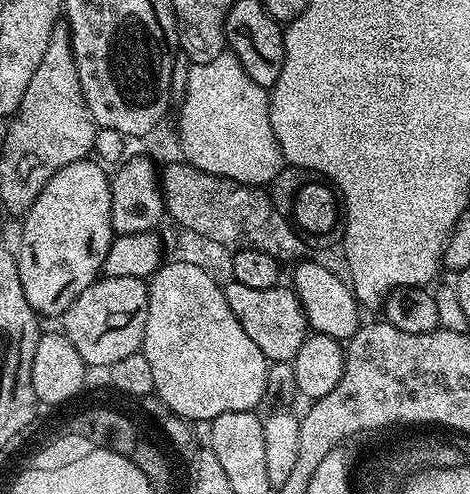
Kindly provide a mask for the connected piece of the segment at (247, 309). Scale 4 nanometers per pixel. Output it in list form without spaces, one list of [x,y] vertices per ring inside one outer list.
[[[237,282],[223,287],[225,301],[229,301],[229,309],[233,309],[233,317],[241,321],[241,329],[249,333],[257,349],[265,353],[271,363],[286,363],[294,360],[297,349],[307,340],[309,326],[302,303],[290,286],[280,285],[273,289],[249,289]]]

